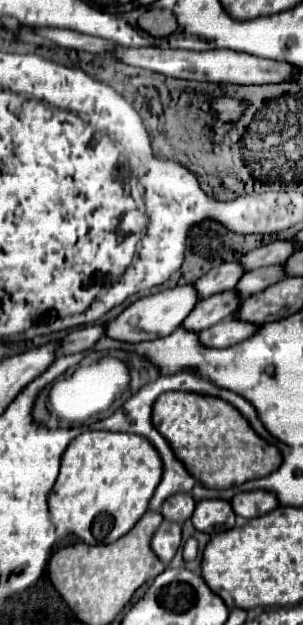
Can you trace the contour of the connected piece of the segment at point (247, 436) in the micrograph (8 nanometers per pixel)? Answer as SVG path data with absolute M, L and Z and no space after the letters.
M168 391L154 403L152 421L184 467L208 489L228 489L270 475L282 465L282 453L254 433L246 417L230 403L200 393Z

